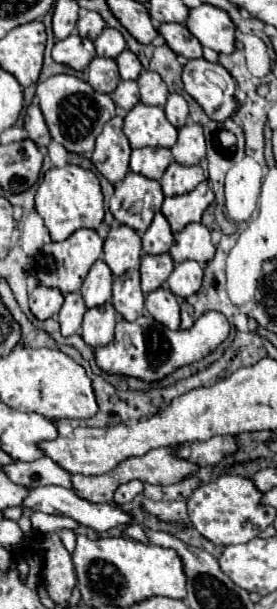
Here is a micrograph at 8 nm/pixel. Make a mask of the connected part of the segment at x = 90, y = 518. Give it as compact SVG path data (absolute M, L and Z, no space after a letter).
M47 485L47 487L31 487L29 497L21 503L31 511L41 511L47 515L65 515L75 519L77 523L91 527L95 531L107 531L119 523L129 523L131 517L117 505L109 503L89 503L75 495L75 491Z

